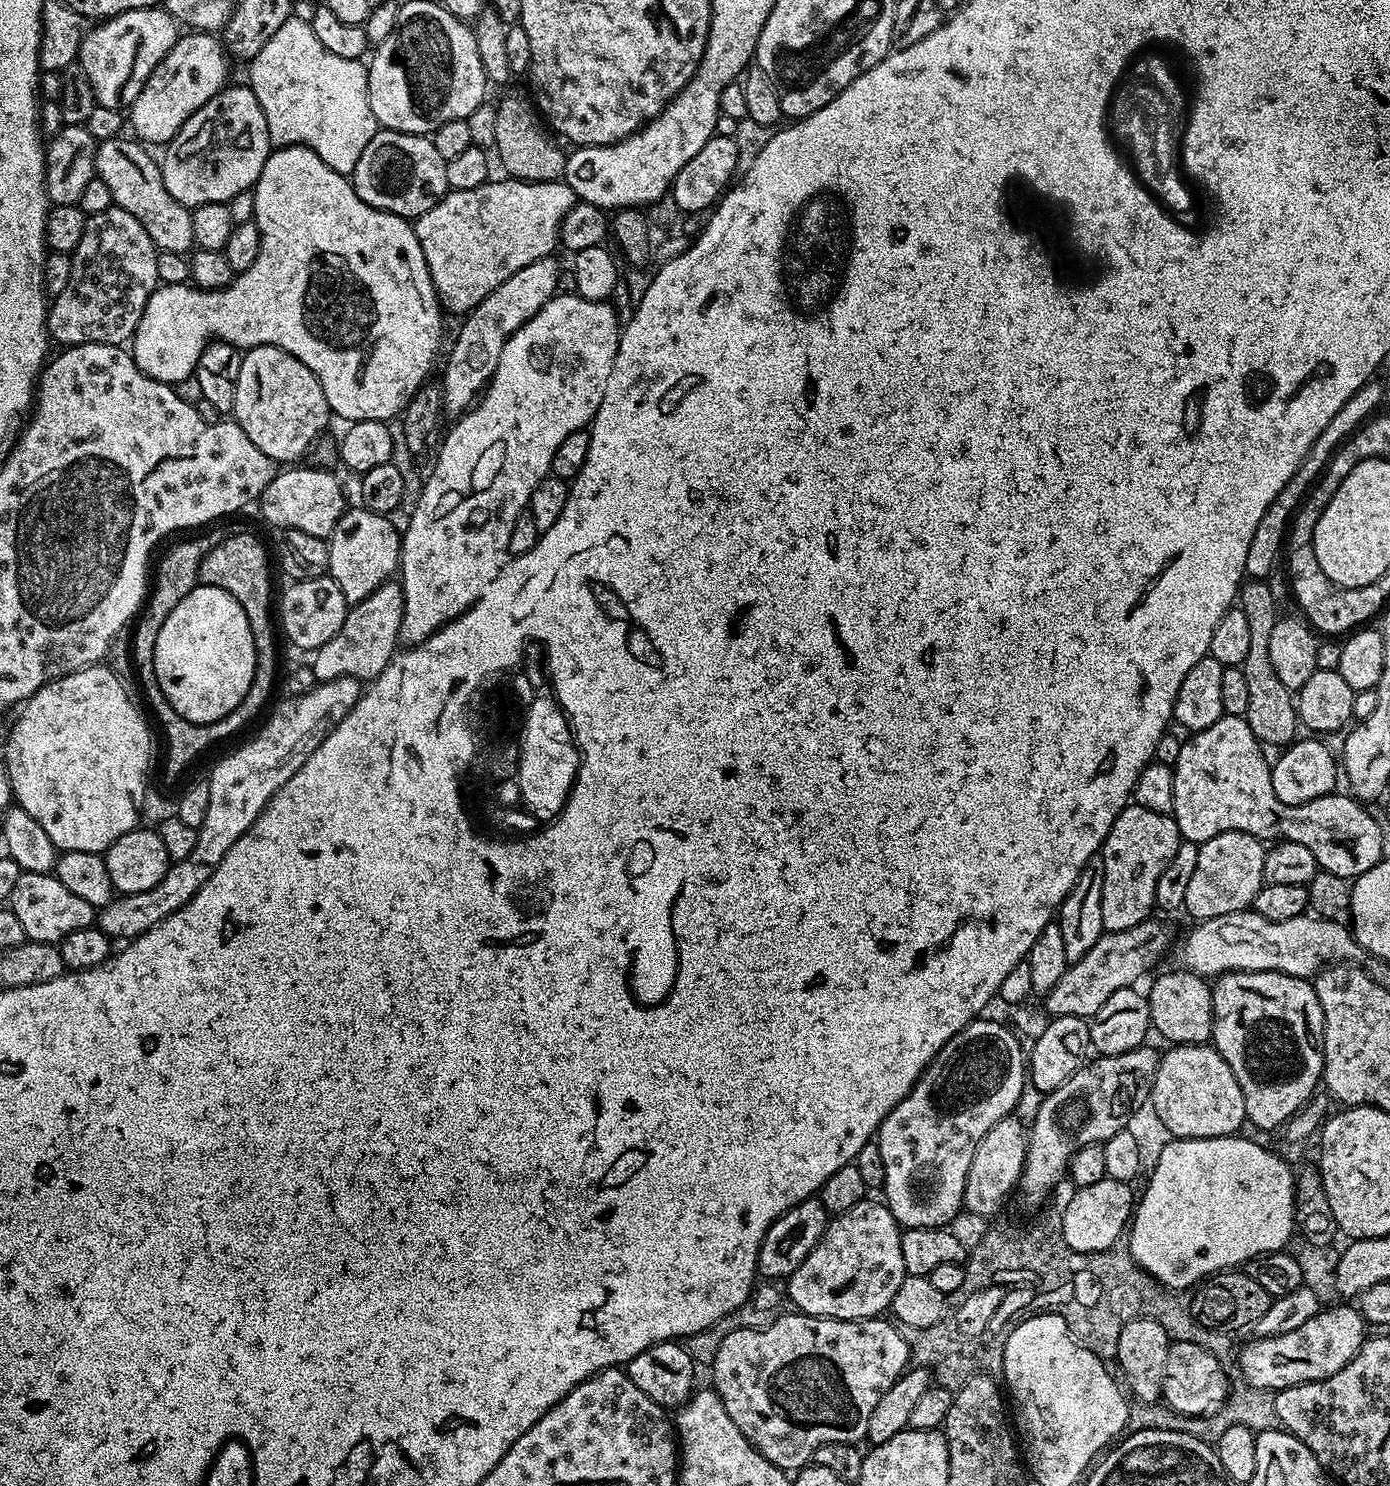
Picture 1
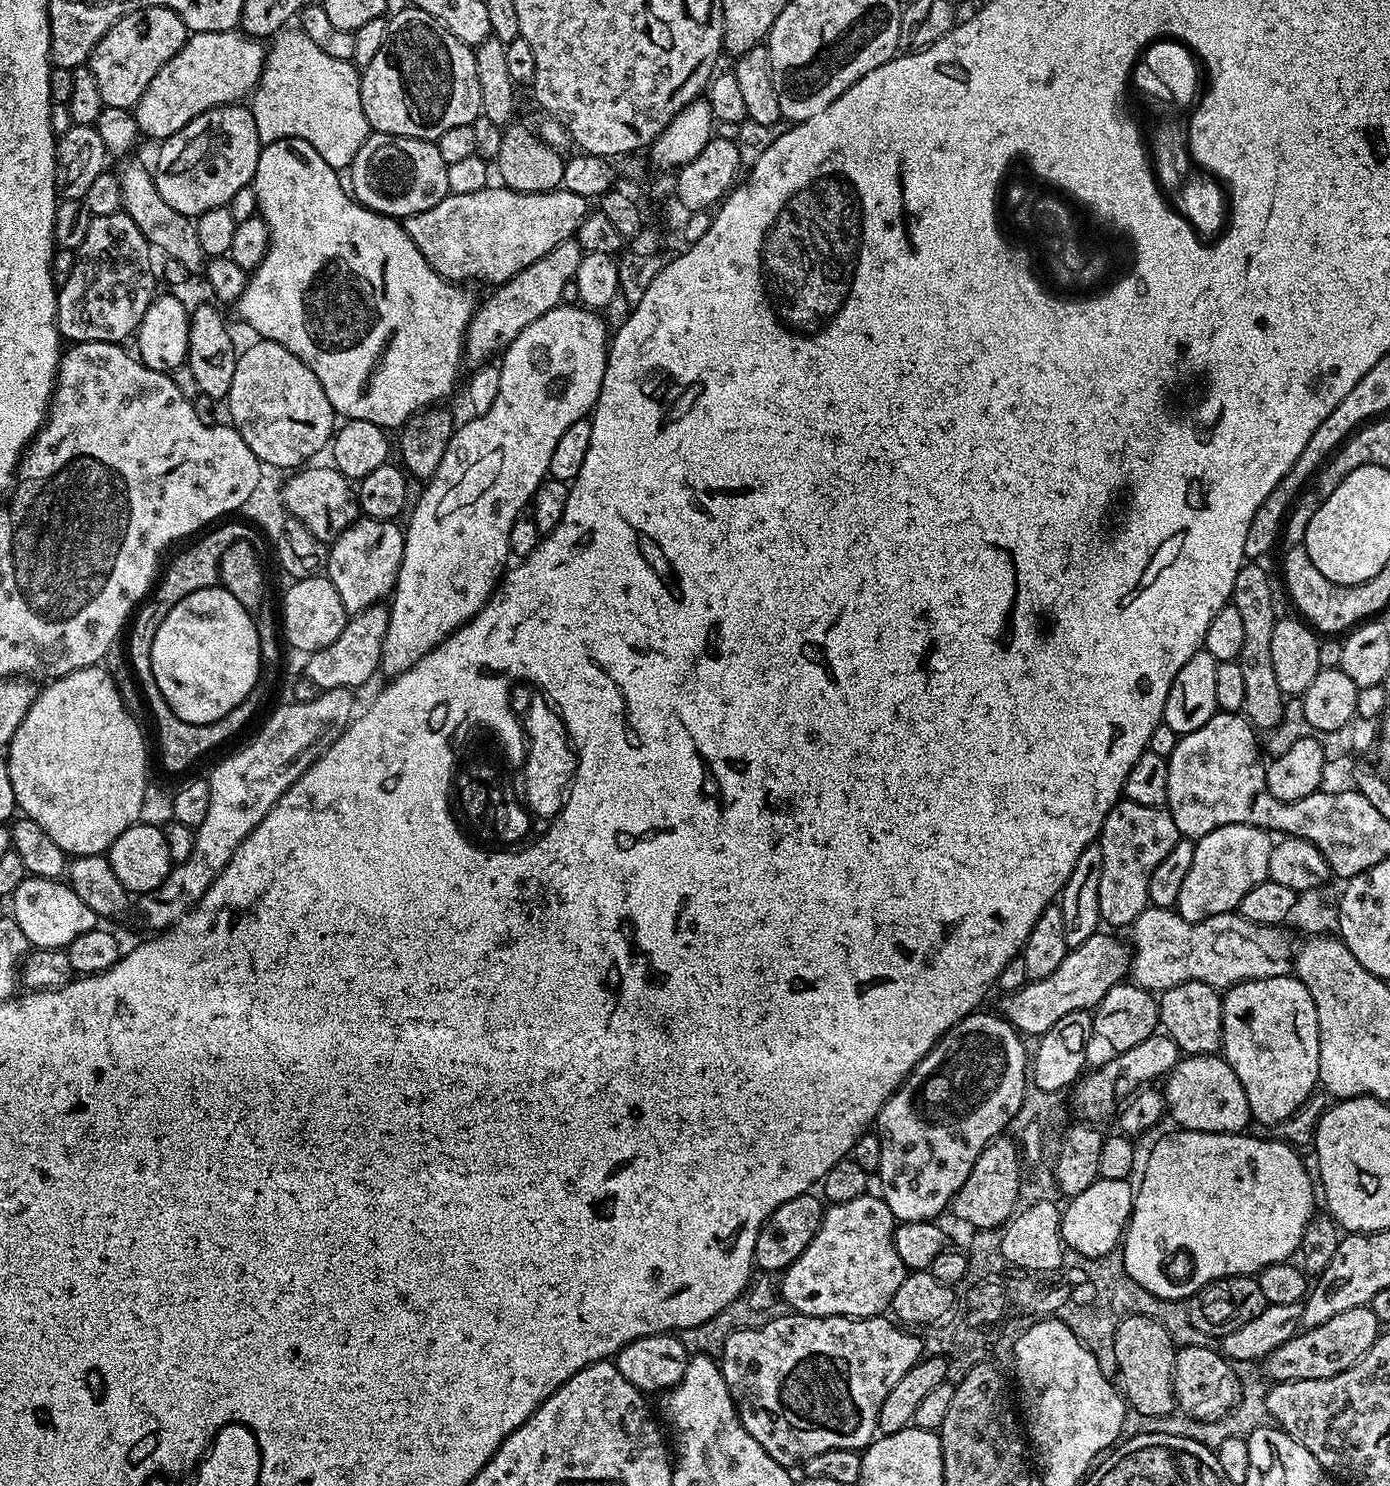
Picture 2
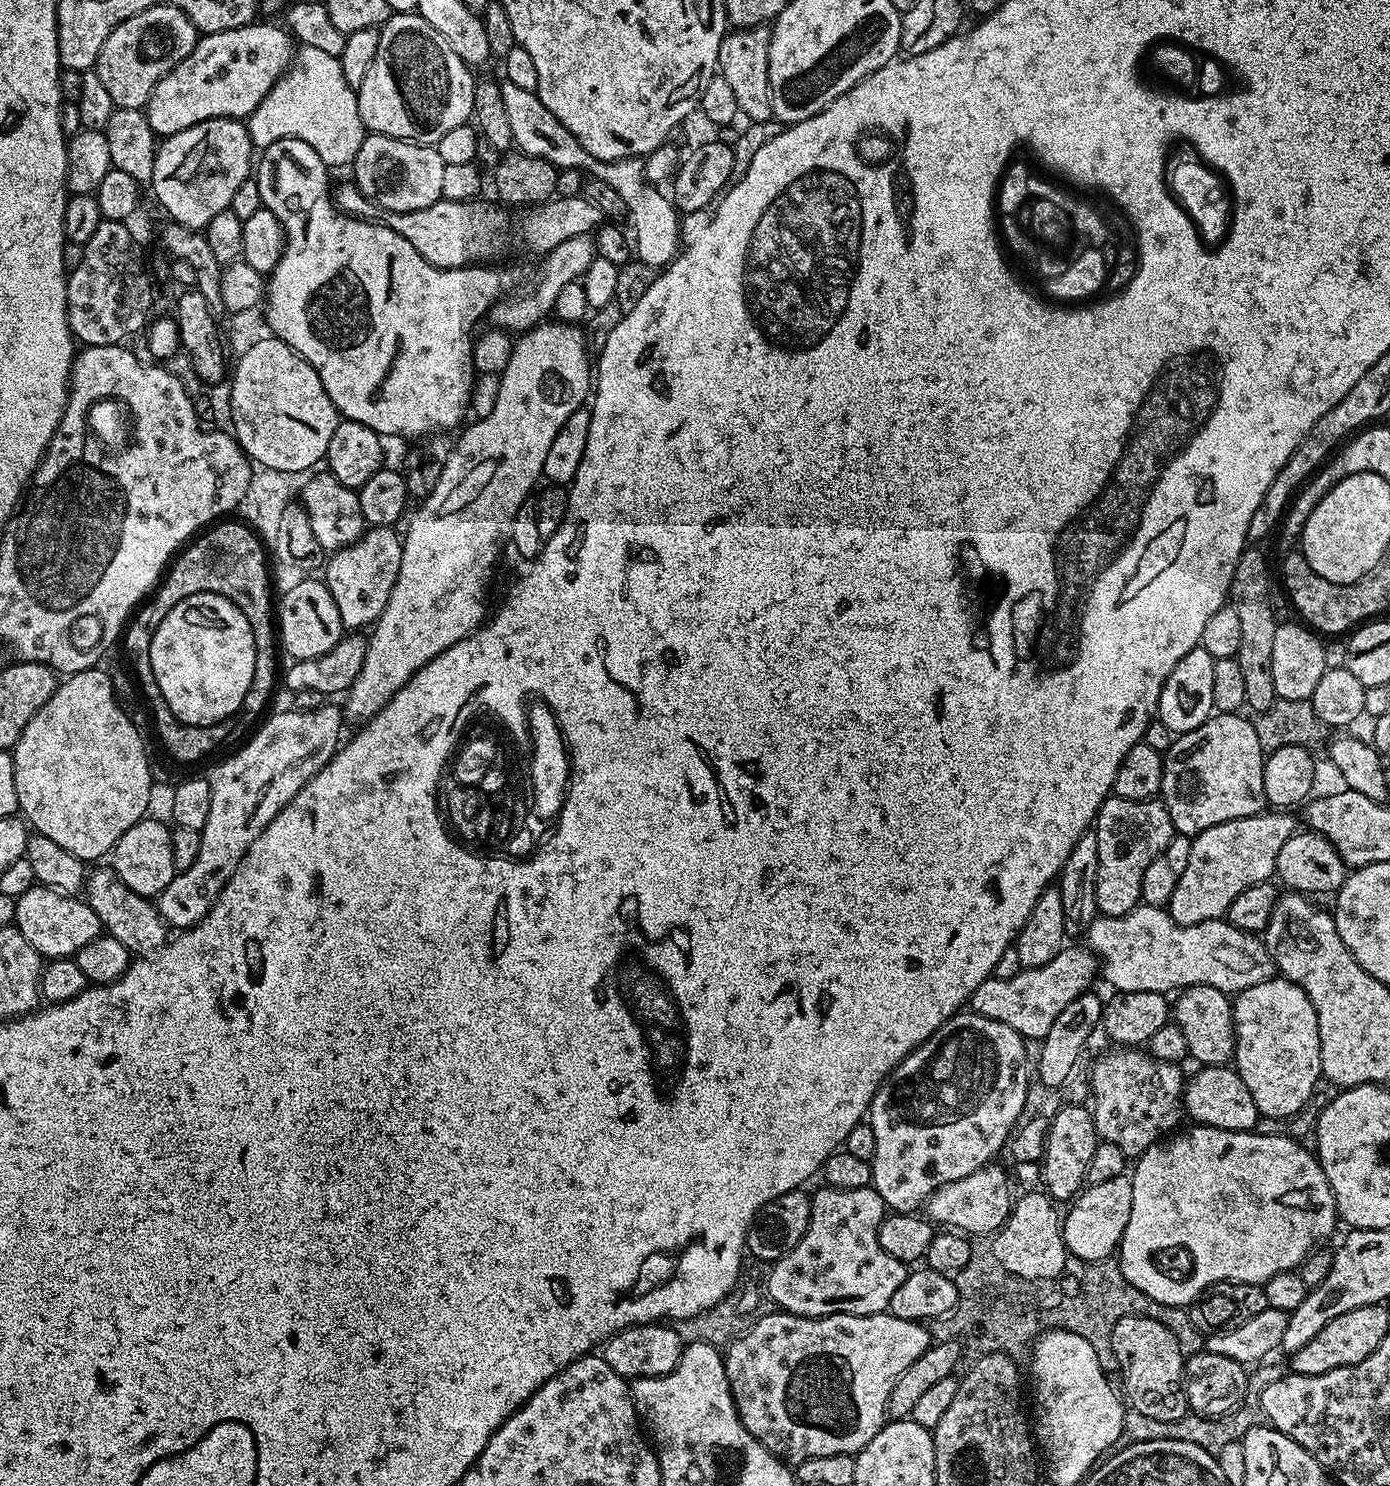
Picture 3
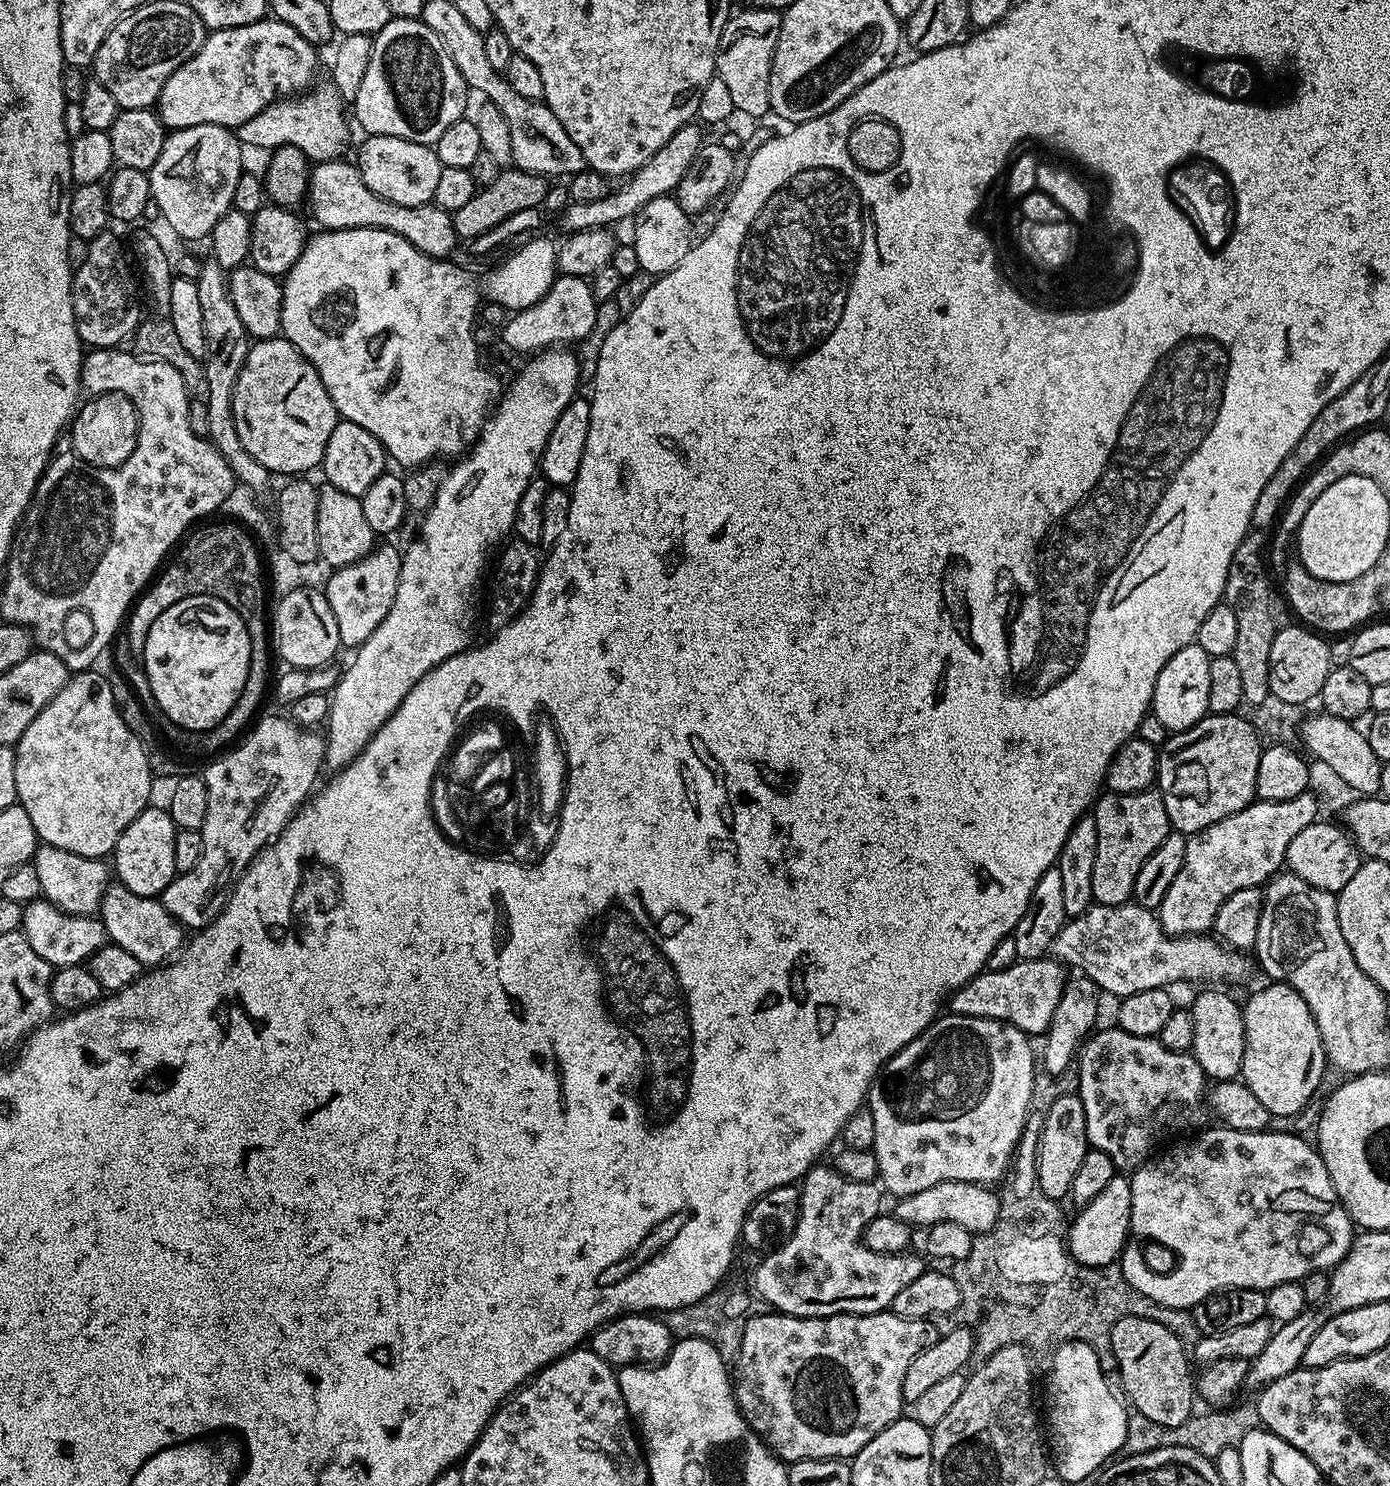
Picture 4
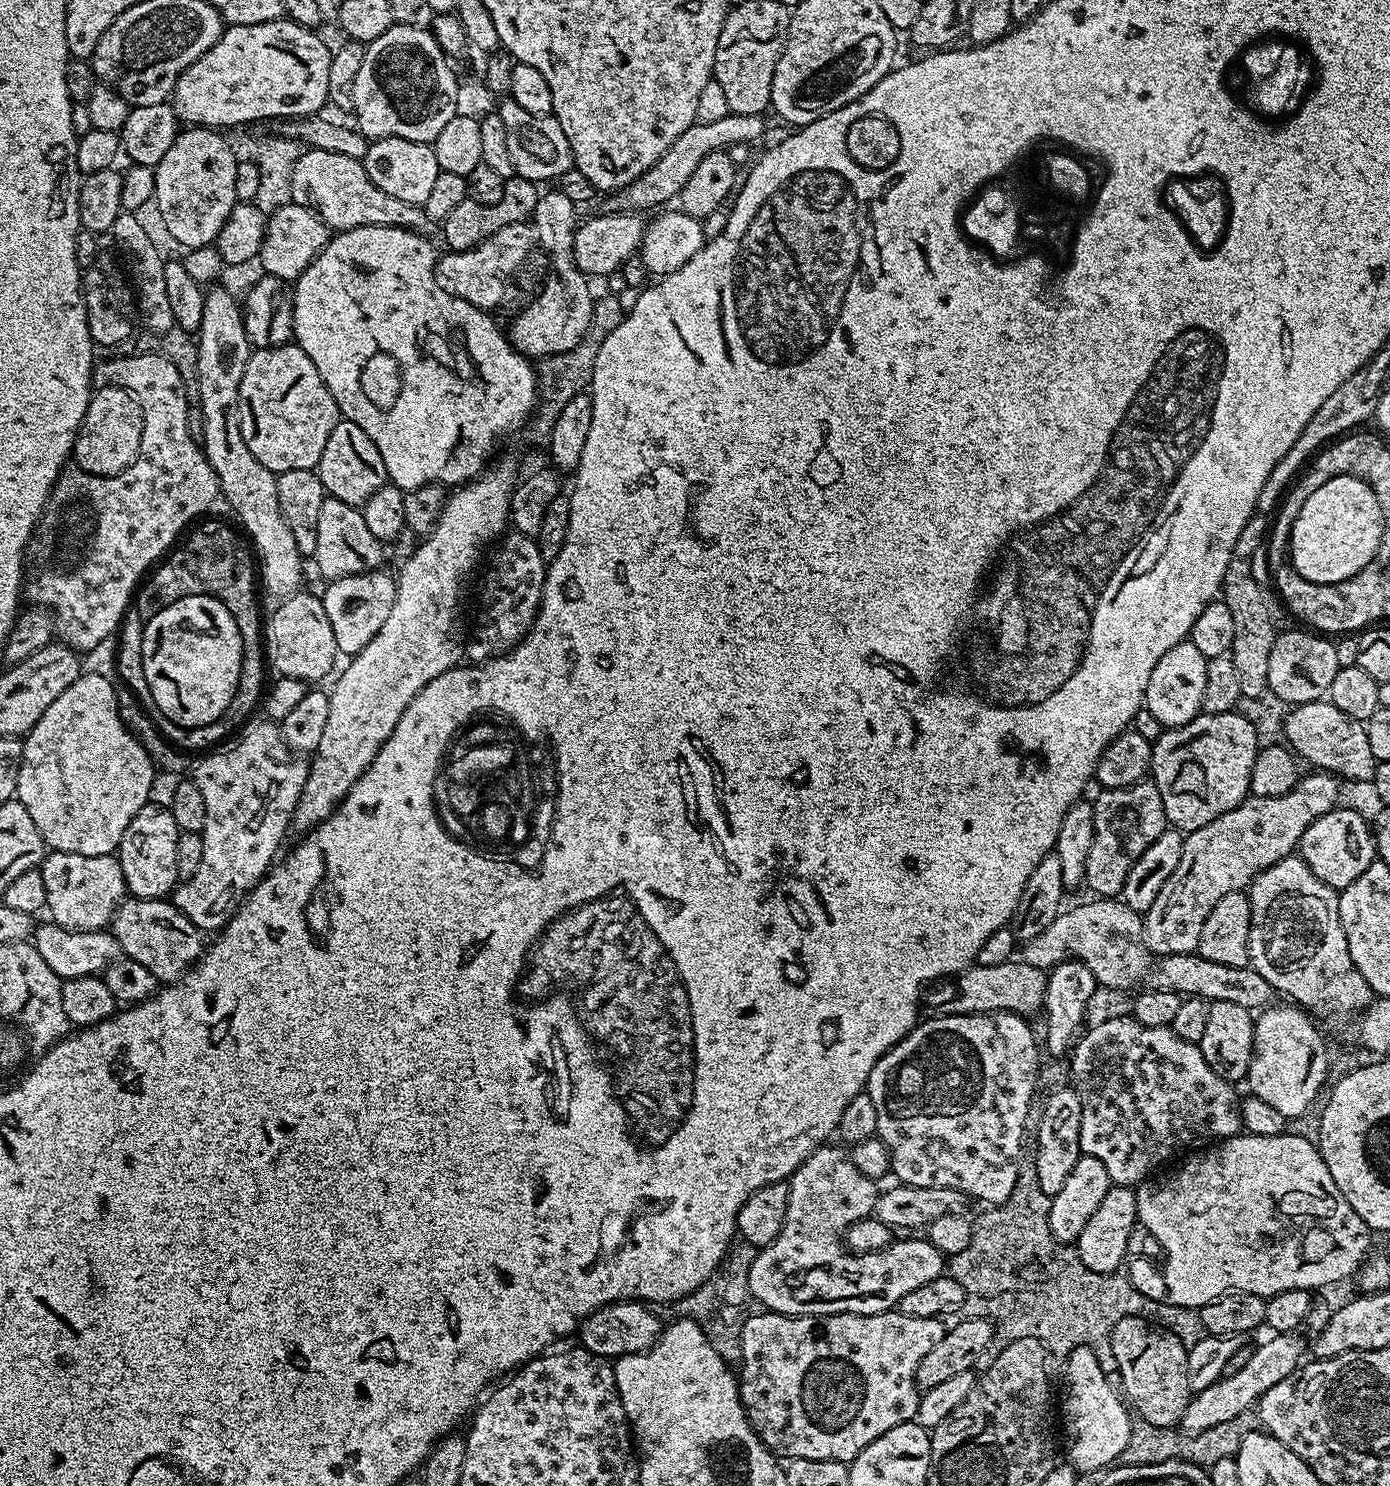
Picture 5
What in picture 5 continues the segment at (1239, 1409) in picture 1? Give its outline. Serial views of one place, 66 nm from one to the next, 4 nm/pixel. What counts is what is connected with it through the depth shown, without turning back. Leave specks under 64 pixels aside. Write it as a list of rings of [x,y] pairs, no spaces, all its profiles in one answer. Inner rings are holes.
[[[1254,1410],[1238,1414],[1235,1418],[1221,1422],[1195,1435],[1178,1428],[1154,1426],[1153,1423],[1134,1416],[1131,1420],[1130,1439],[1126,1442],[1126,1449],[1116,1459],[1115,1465],[1117,1467],[1152,1465],[1162,1461],[1184,1460],[1203,1468],[1209,1468],[1221,1458],[1235,1456],[1245,1437],[1259,1431],[1262,1427],[1260,1415]]]

